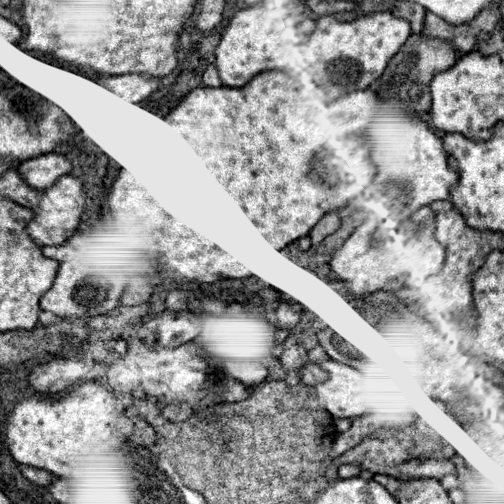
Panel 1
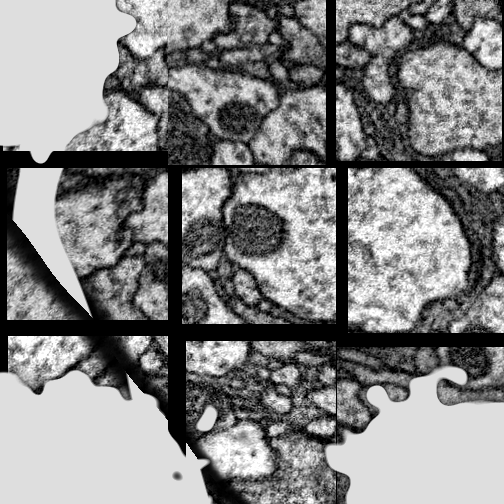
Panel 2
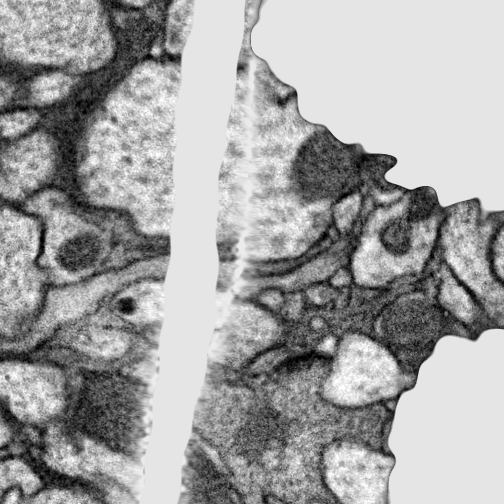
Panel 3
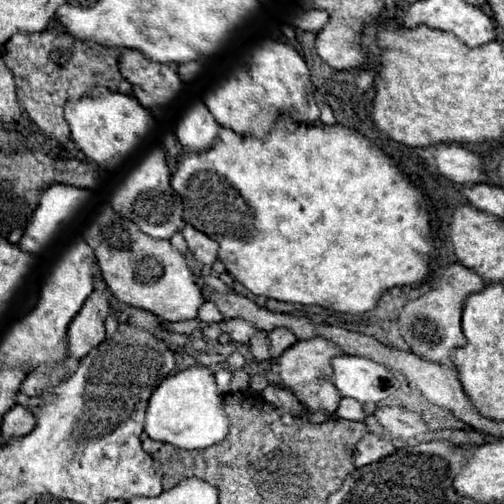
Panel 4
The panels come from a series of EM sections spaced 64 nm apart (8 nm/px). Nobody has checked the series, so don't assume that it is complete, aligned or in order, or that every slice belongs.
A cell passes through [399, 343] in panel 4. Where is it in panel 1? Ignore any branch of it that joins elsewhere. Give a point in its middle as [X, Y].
[138, 290]

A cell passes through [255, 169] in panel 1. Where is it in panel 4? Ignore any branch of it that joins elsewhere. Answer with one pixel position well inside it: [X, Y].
[328, 219]

